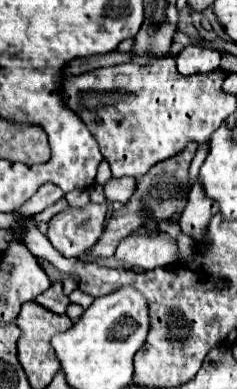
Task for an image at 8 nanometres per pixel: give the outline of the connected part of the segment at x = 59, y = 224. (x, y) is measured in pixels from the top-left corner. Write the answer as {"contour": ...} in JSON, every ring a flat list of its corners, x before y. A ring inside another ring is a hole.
{"contour":[[106,205,68,207,50,219,48,239,64,257,84,255,102,235]]}

